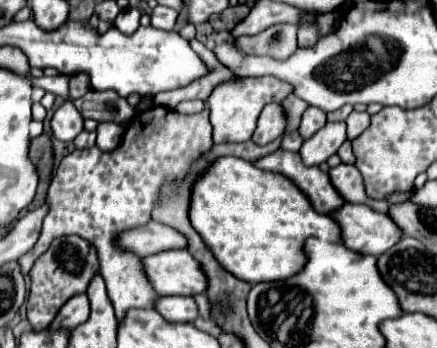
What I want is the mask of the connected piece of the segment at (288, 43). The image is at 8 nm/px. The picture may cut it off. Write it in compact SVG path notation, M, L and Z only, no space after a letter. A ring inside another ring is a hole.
M276 24L256 36L240 36L234 40L238 50L256 56L272 56L284 60L296 52L296 26Z

